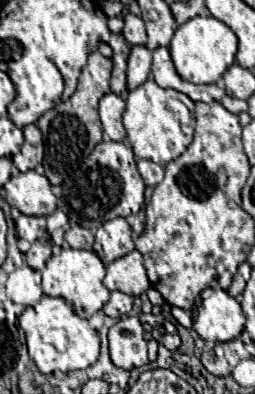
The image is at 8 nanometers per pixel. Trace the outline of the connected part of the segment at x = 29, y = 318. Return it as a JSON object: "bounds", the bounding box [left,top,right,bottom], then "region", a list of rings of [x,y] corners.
{"bounds":[19,295,99,375],"region":[[[43,295],[39,303],[33,307],[25,307],[25,311],[19,317],[19,326],[23,327],[27,337],[29,355],[39,367],[41,373],[49,375],[53,371],[75,371],[85,369],[93,365],[99,357],[99,335],[97,331],[87,323],[87,319],[81,319],[71,303],[67,303],[61,297],[49,297]]]}

